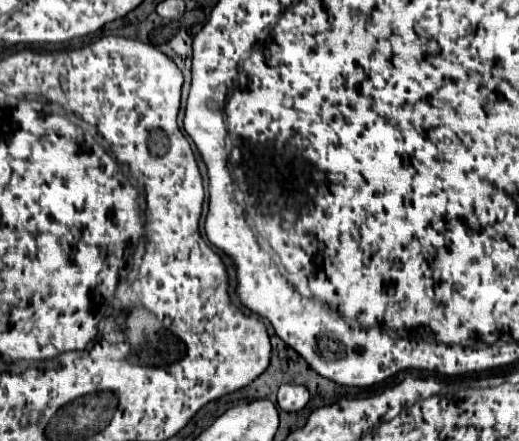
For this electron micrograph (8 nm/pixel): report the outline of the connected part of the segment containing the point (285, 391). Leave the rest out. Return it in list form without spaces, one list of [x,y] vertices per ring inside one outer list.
[[[282,384],[278,390],[278,406],[286,412],[302,410],[310,400],[308,388],[302,384]]]

